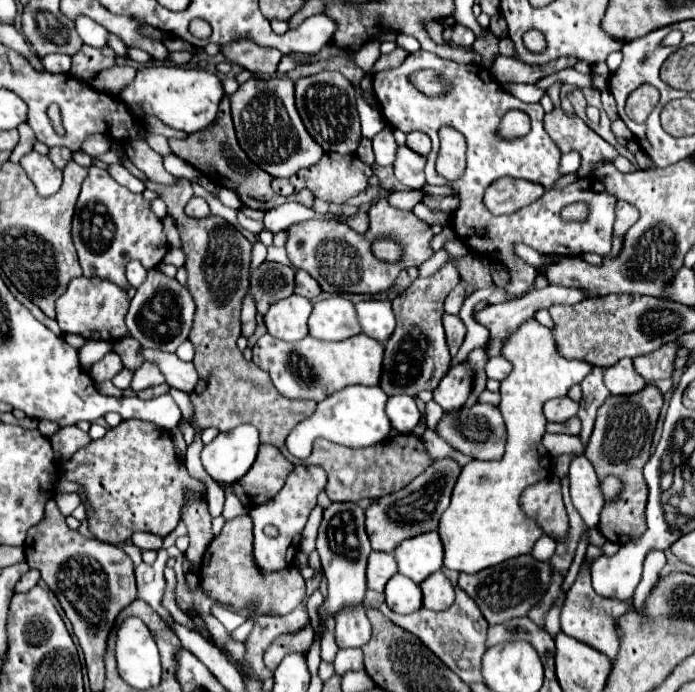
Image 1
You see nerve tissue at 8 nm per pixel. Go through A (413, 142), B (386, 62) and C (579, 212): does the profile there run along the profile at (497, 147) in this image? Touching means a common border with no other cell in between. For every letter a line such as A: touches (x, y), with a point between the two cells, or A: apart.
A: touches (426, 135)
B: touches (393, 68)
C: touches (571, 203)

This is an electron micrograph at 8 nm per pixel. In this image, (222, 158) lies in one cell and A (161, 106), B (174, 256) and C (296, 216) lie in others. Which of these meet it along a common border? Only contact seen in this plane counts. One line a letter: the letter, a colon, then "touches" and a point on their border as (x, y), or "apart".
A: touches (212, 122)
B: apart
C: touches (288, 201)

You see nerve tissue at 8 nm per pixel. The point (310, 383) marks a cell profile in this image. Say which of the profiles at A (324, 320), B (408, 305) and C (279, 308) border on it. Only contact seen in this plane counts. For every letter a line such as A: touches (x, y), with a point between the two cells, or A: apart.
A: touches (333, 341)
B: touches (382, 364)
C: touches (286, 340)

